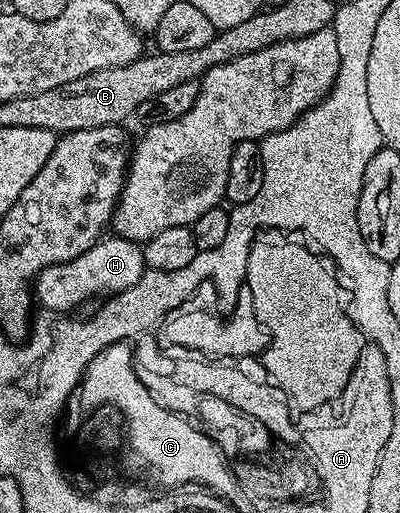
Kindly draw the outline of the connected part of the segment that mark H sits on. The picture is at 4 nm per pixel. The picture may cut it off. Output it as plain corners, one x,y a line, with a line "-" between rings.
119,237
101,238
82,257
74,257
74,261
55,263
42,269
36,276
34,299
48,313
70,313
79,303
92,299
95,295
111,297
120,291
130,289
130,285
138,285
145,273
144,248
139,243

